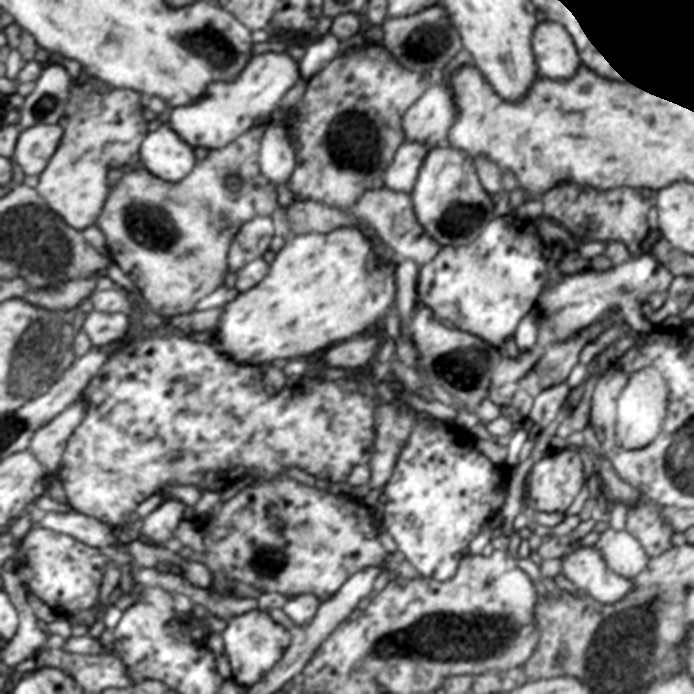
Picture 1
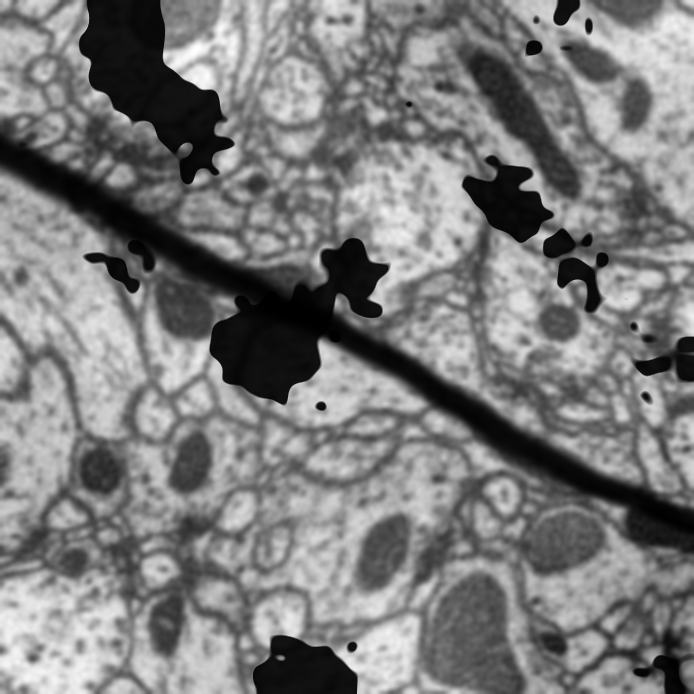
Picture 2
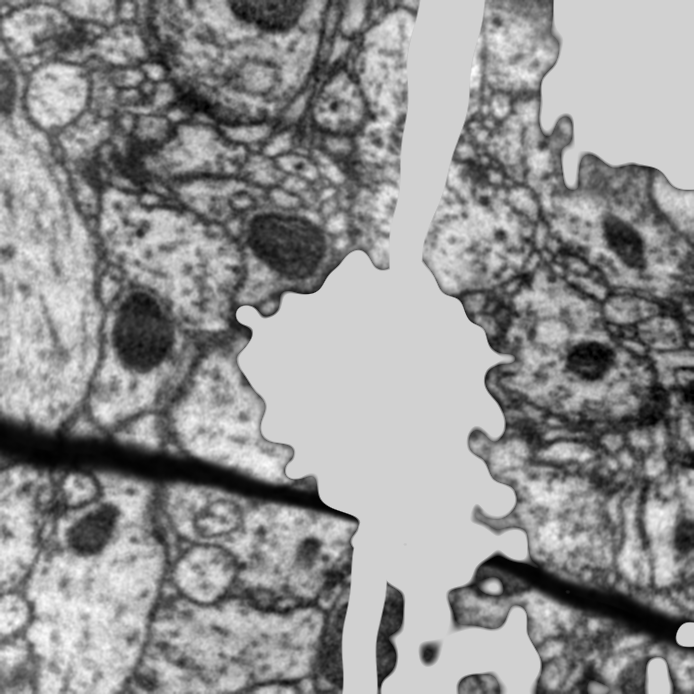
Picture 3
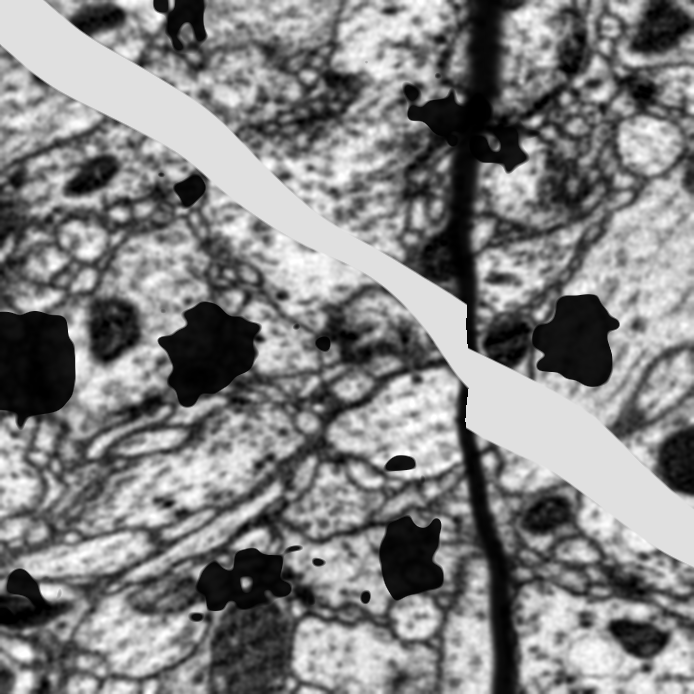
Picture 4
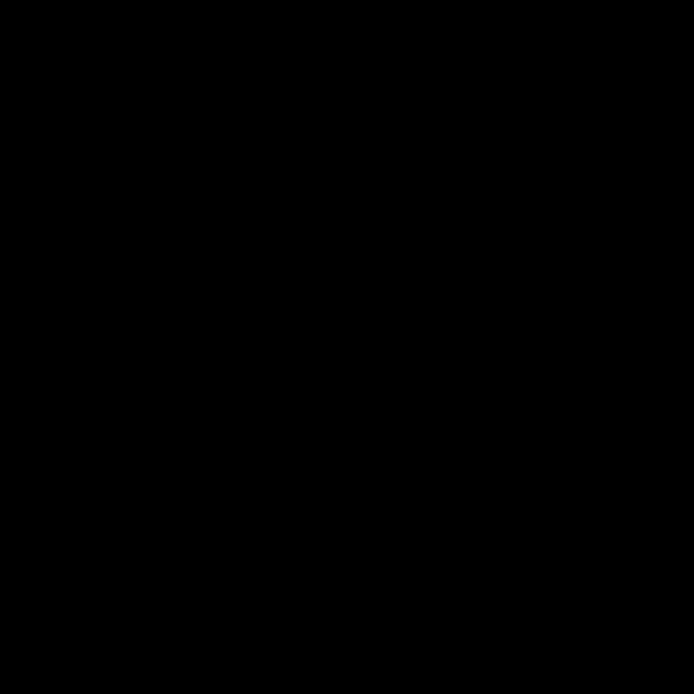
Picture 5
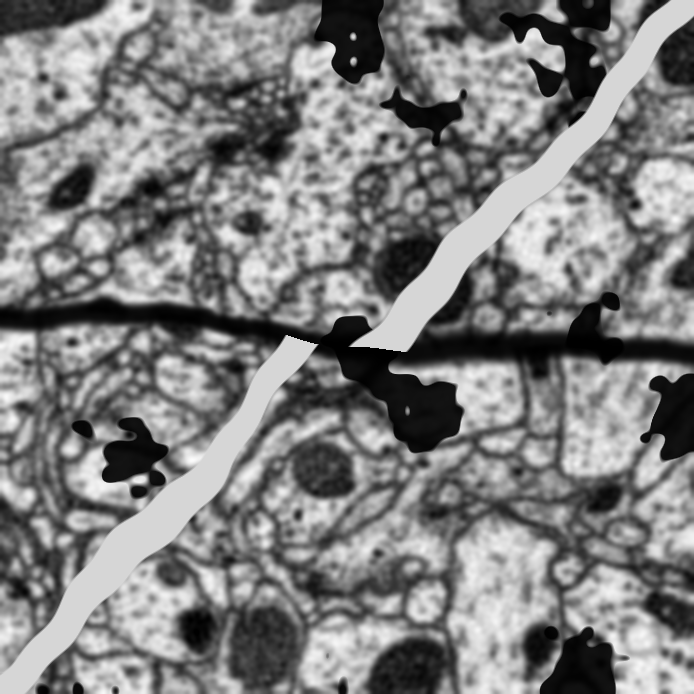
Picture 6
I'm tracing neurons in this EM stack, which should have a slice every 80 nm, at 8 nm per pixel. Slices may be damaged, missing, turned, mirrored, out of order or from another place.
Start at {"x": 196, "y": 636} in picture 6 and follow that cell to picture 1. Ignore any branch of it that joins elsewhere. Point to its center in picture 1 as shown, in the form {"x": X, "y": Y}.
{"x": 7, "y": 355}

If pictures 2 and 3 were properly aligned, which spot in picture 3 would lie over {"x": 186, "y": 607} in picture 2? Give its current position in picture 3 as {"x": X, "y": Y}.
{"x": 110, "y": 535}

